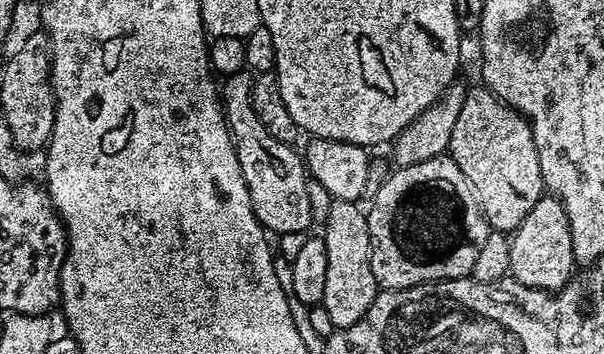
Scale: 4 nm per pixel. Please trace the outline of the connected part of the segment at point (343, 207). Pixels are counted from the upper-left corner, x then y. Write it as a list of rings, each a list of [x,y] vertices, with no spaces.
[[[334,200],[330,207],[330,217],[323,224],[323,236],[327,247],[327,287],[323,287],[321,304],[324,305],[327,315],[331,315],[331,323],[334,324],[335,329],[346,329],[359,323],[359,319],[367,315],[367,307],[371,307],[379,292],[375,275],[371,275],[369,219],[363,209],[360,209],[361,207],[356,201]]]

